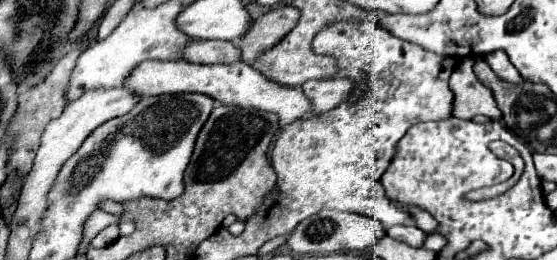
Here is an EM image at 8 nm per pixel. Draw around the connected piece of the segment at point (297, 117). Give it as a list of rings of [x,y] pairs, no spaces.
[[[144,61],[132,75],[124,81],[124,87],[132,87],[140,97],[162,95],[162,93],[204,93],[220,103],[238,105],[238,107],[256,107],[262,111],[272,111],[278,115],[278,125],[284,129],[294,121],[302,121],[310,109],[310,99],[302,93],[300,87],[282,87],[268,81],[262,73],[252,69],[248,63],[230,63],[230,65],[194,65],[186,61]]]

